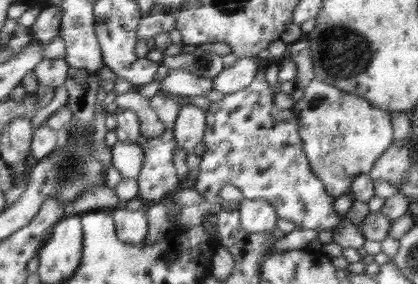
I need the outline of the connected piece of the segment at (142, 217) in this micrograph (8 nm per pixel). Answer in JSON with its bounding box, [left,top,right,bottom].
[112,208,148,245]

